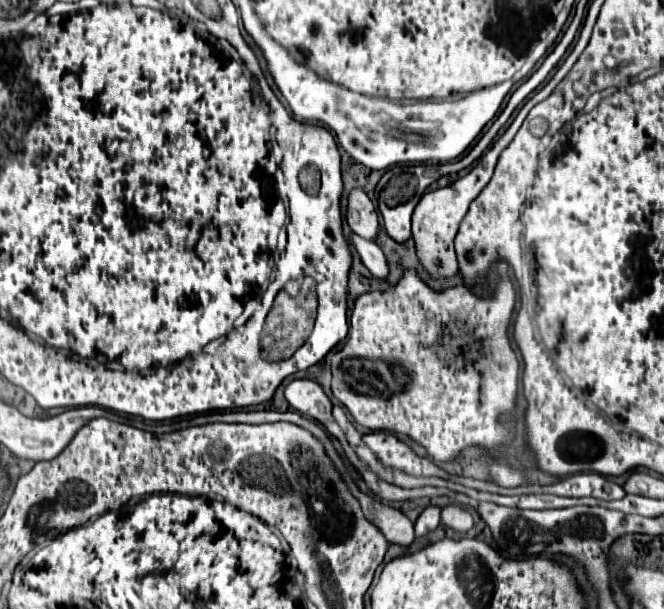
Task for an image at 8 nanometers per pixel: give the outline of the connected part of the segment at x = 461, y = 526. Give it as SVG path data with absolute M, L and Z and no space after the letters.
M446 505L442 509L442 523L452 527L456 533L464 535L474 525L474 519L464 507L460 507L460 505Z

